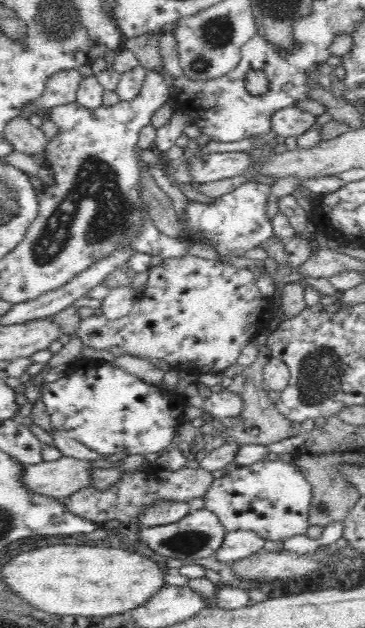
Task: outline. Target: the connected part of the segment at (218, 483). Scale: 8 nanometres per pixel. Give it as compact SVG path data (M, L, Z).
M261 460L249 466L236 467L228 474L215 479L202 499L202 506L213 512L228 531L251 530L266 540L283 542L291 536L306 534L310 526L311 488L311 484L297 471L295 466L281 460Z

